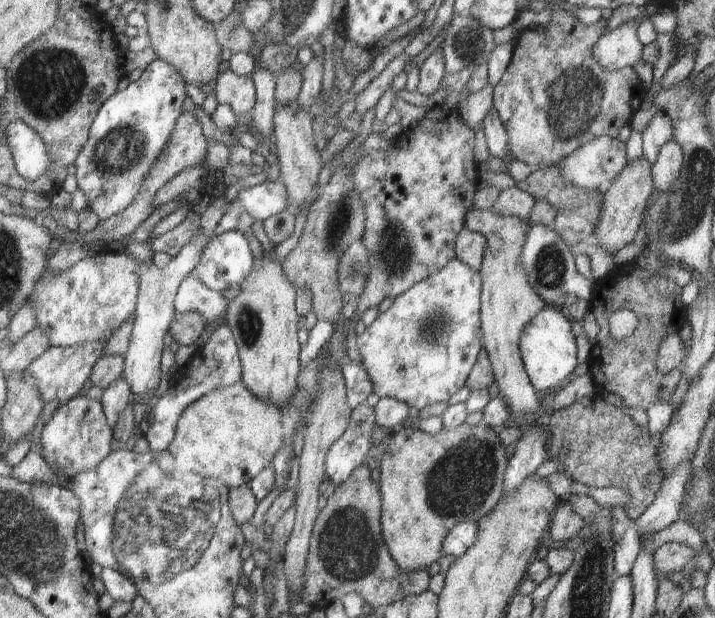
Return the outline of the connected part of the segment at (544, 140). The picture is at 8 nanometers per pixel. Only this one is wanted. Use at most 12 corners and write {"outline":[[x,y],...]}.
{"outline":[[553,7],[493,85],[514,161],[618,139],[647,88],[594,60],[606,22]]}

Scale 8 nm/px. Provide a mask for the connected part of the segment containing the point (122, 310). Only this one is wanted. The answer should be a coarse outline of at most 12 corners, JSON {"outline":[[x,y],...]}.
{"outline":[[105,249],[45,270],[29,300],[48,344],[108,341],[140,264]]}

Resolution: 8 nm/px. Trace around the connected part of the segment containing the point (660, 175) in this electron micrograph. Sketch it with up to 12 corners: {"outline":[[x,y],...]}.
{"outline":[[672,137],[651,168],[655,191],[670,192],[680,176],[682,147]]}

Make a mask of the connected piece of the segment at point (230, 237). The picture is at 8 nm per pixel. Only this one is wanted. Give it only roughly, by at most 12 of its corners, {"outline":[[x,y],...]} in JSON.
{"outline":[[243,233],[206,244],[195,272],[223,293],[250,274],[254,256]]}

